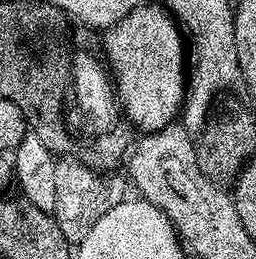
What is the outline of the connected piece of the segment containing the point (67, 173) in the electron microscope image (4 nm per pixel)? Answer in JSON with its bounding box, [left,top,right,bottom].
[51,160,127,243]

